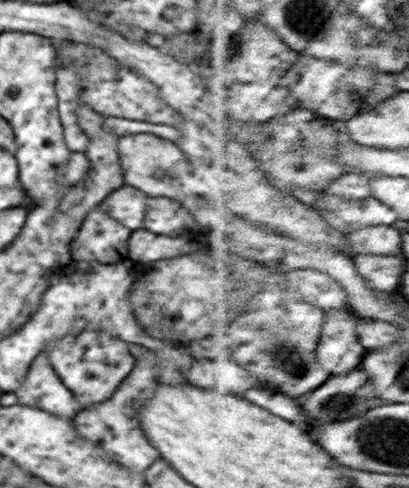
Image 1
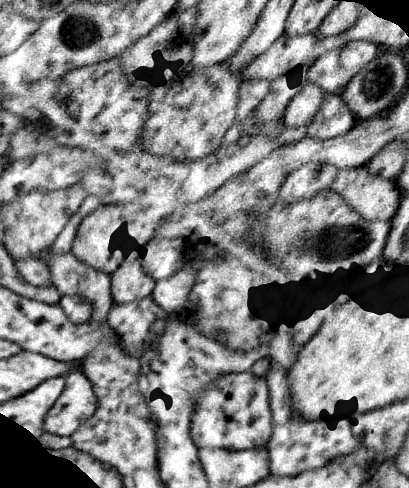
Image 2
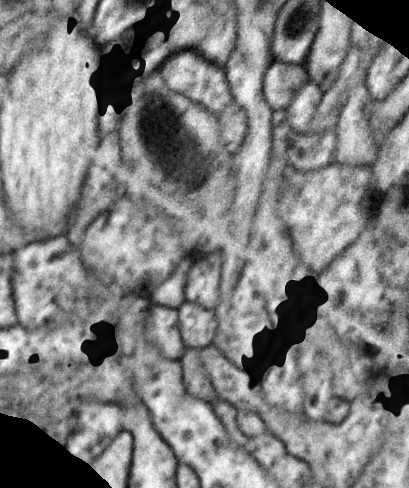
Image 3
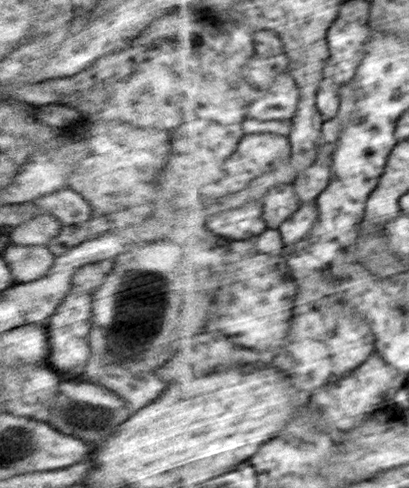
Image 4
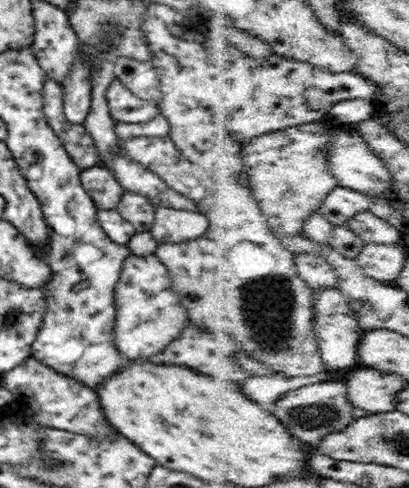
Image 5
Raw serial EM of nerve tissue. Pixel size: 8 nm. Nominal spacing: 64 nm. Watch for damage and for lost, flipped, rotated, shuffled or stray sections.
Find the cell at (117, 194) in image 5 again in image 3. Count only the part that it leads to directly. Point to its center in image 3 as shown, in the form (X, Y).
(194, 376)

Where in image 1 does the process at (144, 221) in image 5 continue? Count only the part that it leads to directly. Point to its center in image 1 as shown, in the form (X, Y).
(127, 205)

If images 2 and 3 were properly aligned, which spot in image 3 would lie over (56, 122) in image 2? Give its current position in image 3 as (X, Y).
(364, 339)

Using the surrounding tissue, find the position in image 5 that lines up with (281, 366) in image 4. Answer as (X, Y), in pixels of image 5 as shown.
(126, 369)

